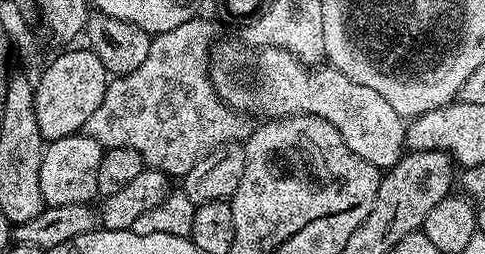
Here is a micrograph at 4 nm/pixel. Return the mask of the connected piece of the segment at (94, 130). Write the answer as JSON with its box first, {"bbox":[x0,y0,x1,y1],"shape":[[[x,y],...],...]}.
{"bbox":[85,18,251,178],"shape":[[[198,18],[186,20],[176,26],[176,30],[157,33],[150,41],[144,62],[140,62],[140,66],[136,66],[136,70],[132,70],[127,76],[114,76],[107,83],[100,106],[96,106],[92,118],[88,118],[85,135],[91,136],[103,149],[136,150],[143,165],[156,168],[170,178],[185,176],[186,172],[192,170],[192,166],[196,166],[196,162],[200,162],[200,158],[213,148],[231,141],[238,142],[249,136],[251,125],[246,125],[247,121],[227,108],[222,99],[214,93],[214,88],[210,85],[210,73],[206,69],[207,56],[206,28]]]}

